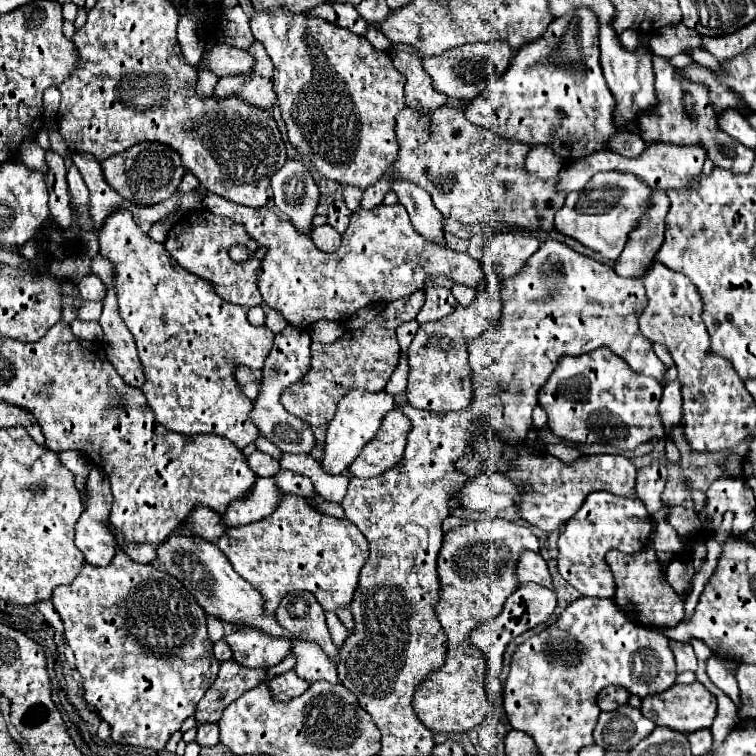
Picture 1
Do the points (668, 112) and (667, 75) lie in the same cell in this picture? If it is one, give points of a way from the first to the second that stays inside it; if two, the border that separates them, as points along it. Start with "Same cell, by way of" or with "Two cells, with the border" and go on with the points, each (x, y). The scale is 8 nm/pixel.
Same cell, by way of (666, 94)

